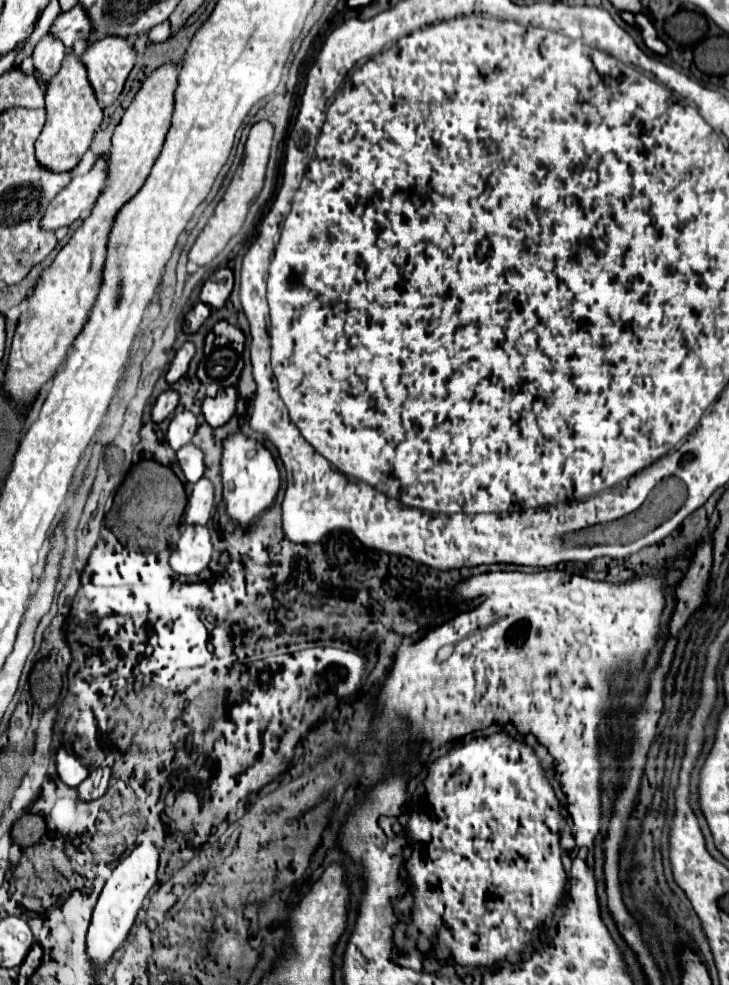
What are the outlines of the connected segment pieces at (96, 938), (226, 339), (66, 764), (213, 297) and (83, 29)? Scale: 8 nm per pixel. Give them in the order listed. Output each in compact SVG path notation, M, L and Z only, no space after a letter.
M146 842L140 844L132 854L128 854L120 864L116 866L116 876L108 878L92 914L92 922L88 928L88 956L92 958L94 966L100 968L106 964L112 954L118 950L118 946L128 938L130 928L134 926L136 914L150 892L150 888L156 884L156 868L158 868L158 852L154 844Z
M223 319L214 326L213 332L216 336L214 341L215 348L220 348L220 346L236 348L242 355L245 349L246 338L239 328Z
M58 748L56 752L56 770L60 780L70 788L76 788L88 776L88 768L78 760L76 754L68 752L66 748Z
M230 268L216 270L202 286L200 300L212 308L222 308L234 286L234 274Z
M74 6L72 10L58 14L58 18L50 26L50 34L64 42L66 48L72 48L76 40L88 38L88 18L84 10Z

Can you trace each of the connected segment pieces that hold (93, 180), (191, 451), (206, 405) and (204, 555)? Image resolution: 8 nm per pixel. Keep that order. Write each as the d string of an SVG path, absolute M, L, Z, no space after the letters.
M100 158L88 174L72 176L70 184L64 190L60 190L60 194L48 204L40 220L40 228L58 230L84 218L100 196L106 172L108 172L108 160Z
M186 444L176 452L178 464L186 476L188 482L198 482L202 478L202 470L204 470L204 454L200 448L196 448L194 444Z
M222 388L222 390L218 390L216 398L206 396L202 402L204 420L212 428L226 424L232 418L234 410L236 410L236 390L234 388Z
M186 526L170 554L170 568L178 574L200 574L212 556L210 532L206 526Z

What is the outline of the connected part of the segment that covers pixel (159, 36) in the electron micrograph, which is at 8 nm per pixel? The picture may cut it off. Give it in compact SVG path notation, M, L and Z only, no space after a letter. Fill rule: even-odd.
M169 20L164 21L162 24L158 24L152 30L149 31L149 40L148 43L152 42L162 42L167 40L170 37L170 22Z

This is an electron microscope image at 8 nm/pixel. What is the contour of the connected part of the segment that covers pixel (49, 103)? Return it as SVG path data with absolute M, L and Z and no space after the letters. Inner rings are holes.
M70 52L64 58L60 74L52 78L46 90L46 124L36 140L36 160L40 168L52 172L72 172L84 152L90 148L92 136L102 122L102 108L94 96L94 90L86 78L86 70L80 58Z

